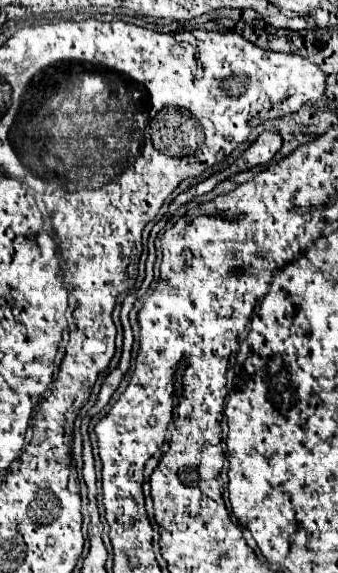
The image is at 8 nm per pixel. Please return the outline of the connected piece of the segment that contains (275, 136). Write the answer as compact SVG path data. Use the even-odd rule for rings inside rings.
M263 131L257 141L241 153L241 167L251 169L255 165L265 165L273 159L273 155L281 149L281 133L279 131Z

